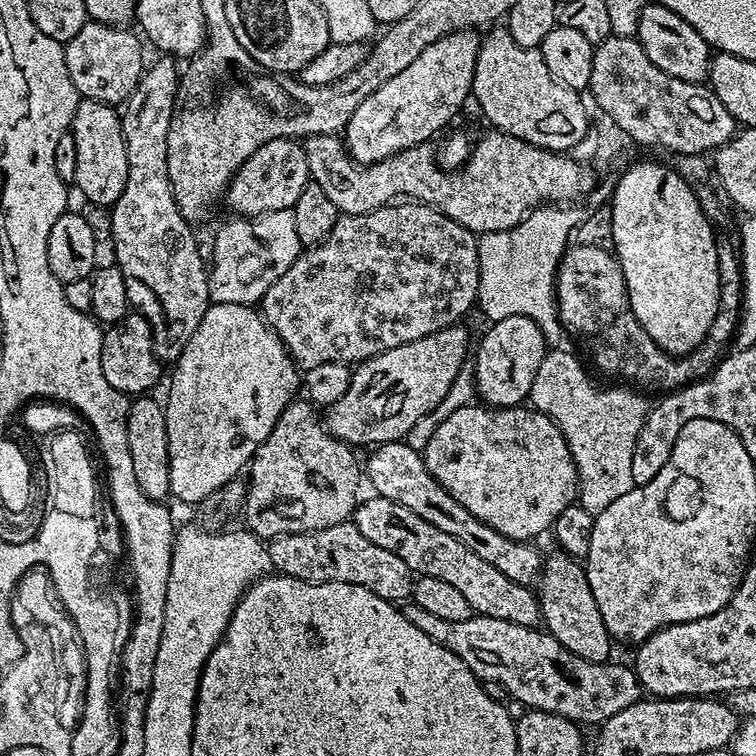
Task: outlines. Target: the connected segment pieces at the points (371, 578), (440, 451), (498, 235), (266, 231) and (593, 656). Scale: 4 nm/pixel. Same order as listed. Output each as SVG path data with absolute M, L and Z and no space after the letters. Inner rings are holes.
M345 522L338 526L326 526L326 530L286 534L267 541L270 562L277 573L298 578L307 584L322 582L346 582L362 586L383 600L404 602L412 595L414 574L398 554L366 542L355 524Z
M467 406L454 411L437 426L429 444L422 451L426 470L462 502L478 522L486 522L511 540L535 541L551 529L552 524L566 510L577 503L577 476L575 462L571 458L566 438L555 421L546 413L537 412L531 406L514 408L490 408Z
M541 206L533 210L518 226L501 232L486 232L478 240L478 256L480 258L480 285L478 286L478 308L484 311L488 322L502 318L525 316L539 326L544 335L545 345L553 349L563 349L570 340L565 332L556 311L556 286L560 259L564 256L564 248L568 244L570 234L580 223L582 212L576 206Z
M292 209L264 212L251 218L232 218L220 228L210 252L208 298L213 304L259 305L266 290L294 263L302 251Z
M552 550L549 556L547 553L543 557L539 584L540 618L547 632L578 658L595 664L605 663L611 657L608 655L612 652L614 641L606 630L606 622L602 622L602 614L598 614L598 602L594 602L585 565L577 557Z

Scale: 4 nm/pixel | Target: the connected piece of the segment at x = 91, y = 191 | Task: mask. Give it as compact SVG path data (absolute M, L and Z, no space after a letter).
M81 99L72 119L70 131L78 154L74 184L80 187L81 194L92 204L115 204L126 186L128 163L120 118L121 113L113 105Z

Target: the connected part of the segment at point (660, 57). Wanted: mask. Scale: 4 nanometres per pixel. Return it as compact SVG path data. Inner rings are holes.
M648 2L638 18L635 39L640 41L642 50L646 50L646 58L650 58L650 62L654 62L658 70L674 78L682 78L682 82L702 84L707 81L713 49L706 38L702 38L702 34L698 34L698 30L694 30L694 26L690 26L690 22L686 22L686 18L682 18L674 10L658 2Z

